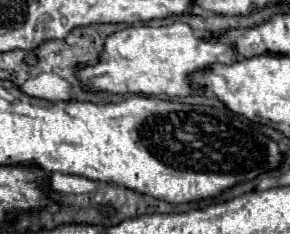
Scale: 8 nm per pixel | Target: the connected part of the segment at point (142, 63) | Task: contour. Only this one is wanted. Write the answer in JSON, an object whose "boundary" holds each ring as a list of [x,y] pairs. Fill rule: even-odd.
{"boundary":[[[174,22],[160,28],[130,26],[106,38],[102,62],[94,68],[80,70],[80,82],[88,90],[104,90],[112,94],[144,94],[144,96],[194,96],[198,90],[190,84],[190,74],[212,64],[234,64],[236,50],[224,42],[198,38],[188,24]]]}

